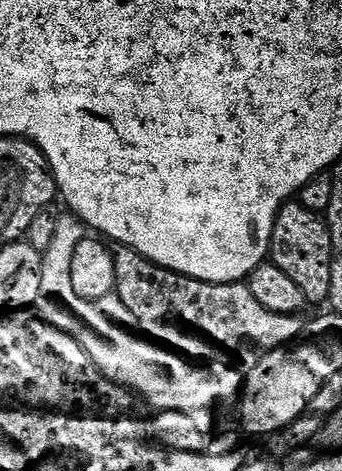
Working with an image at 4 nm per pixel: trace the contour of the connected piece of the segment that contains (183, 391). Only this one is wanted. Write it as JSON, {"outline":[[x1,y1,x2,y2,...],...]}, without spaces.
{"outline":[[65,213,58,214,56,236,42,256,41,317,51,322,56,329,71,334,84,348,84,352,88,352,95,368,105,378,117,386,125,386,141,401,143,398,151,402,155,411,175,410,194,420,198,426,209,427,210,409,221,402,230,402,233,398,235,401,241,395,243,371,225,362,197,366,174,350,155,344,149,337,125,330,122,322,130,322,132,317,130,310,119,300,99,298,90,301,81,298,76,288,72,288,72,252,76,252,76,244,80,244,80,240,88,237,88,227,77,214]]}

